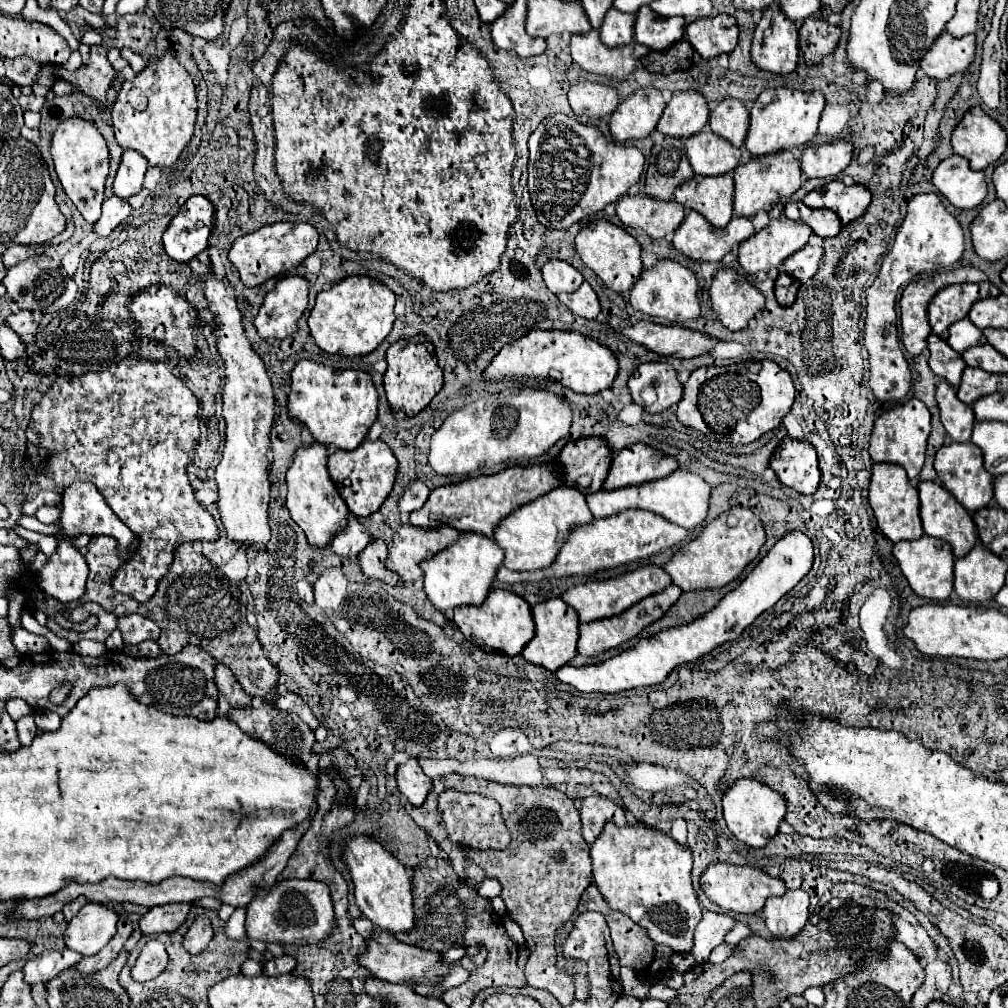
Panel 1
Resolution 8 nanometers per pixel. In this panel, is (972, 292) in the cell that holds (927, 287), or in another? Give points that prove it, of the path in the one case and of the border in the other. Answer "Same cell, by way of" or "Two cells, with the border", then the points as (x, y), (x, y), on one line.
Two cells, with the border (932, 332), (928, 322), (928, 306), (941, 289), (959, 283), (980, 283), (987, 280)

